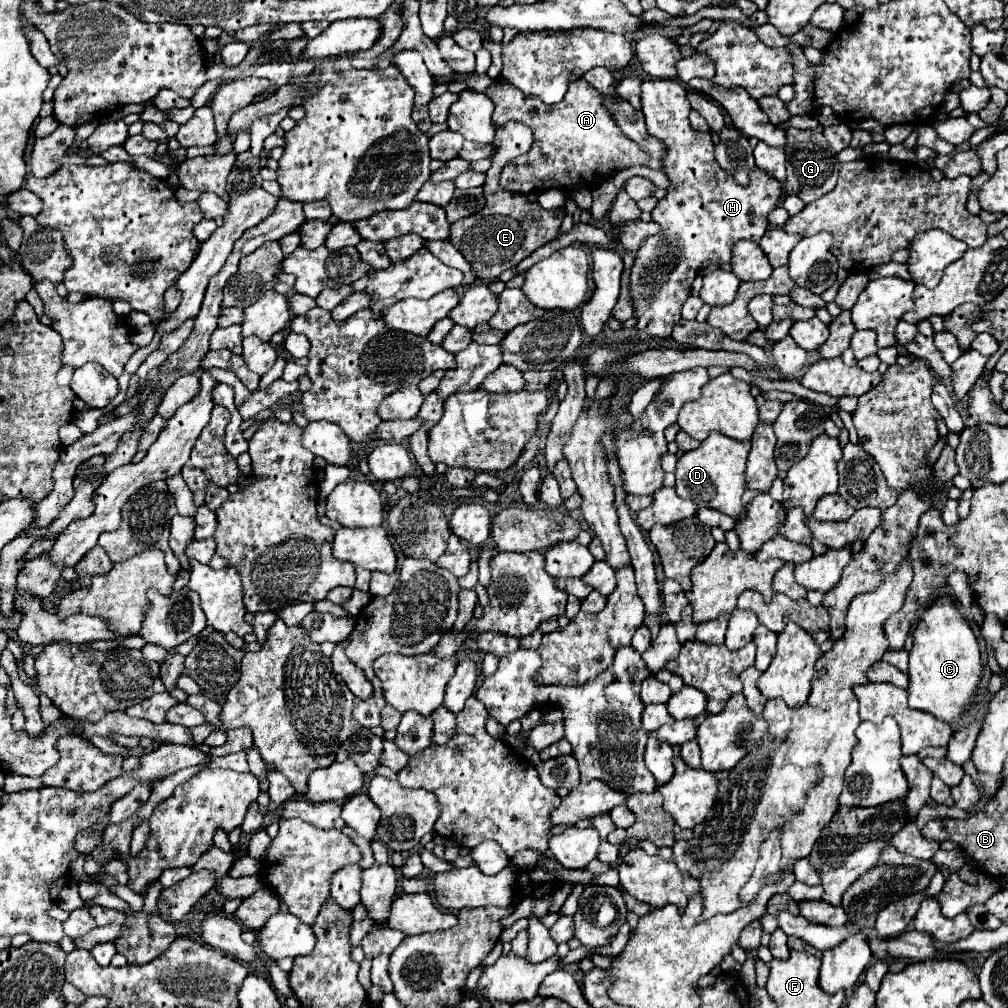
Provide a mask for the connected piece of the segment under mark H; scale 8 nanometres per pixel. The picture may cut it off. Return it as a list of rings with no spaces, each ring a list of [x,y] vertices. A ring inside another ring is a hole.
[[[648,78],[642,82],[646,128],[668,146],[662,164],[672,186],[668,188],[666,198],[652,210],[652,220],[660,224],[662,232],[650,236],[640,246],[630,274],[630,294],[636,310],[634,316],[638,318],[636,328],[658,338],[668,338],[672,334],[672,326],[680,320],[680,308],[690,296],[692,282],[696,274],[708,266],[706,262],[730,262],[732,248],[742,238],[760,242],[768,228],[768,214],[776,208],[780,198],[780,182],[764,170],[754,168],[750,186],[740,186],[718,166],[710,132],[692,130],[688,122],[692,106],[688,104],[686,94],[686,88],[676,80]]]

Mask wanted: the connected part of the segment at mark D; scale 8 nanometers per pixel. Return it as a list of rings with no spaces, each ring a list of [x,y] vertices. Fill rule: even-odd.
[[[712,432],[696,450],[686,452],[676,464],[676,492],[680,498],[688,498],[698,506],[714,508],[732,518],[740,518],[744,512],[742,494],[746,490],[746,458],[750,442],[734,442],[732,438]]]

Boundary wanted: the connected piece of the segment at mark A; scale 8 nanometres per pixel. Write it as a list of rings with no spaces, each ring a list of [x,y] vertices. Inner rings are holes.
[[[496,78],[486,96],[496,106],[492,116],[494,128],[514,120],[526,124],[534,134],[532,148],[504,166],[500,174],[500,186],[504,190],[518,194],[542,194],[550,188],[564,188],[568,192],[578,188],[590,190],[604,182],[604,178],[632,166],[648,166],[650,162],[650,156],[634,140],[628,140],[628,136],[620,132],[620,126],[616,124],[612,112],[608,112],[602,94],[596,92],[596,88],[592,88],[584,78],[572,82],[564,100],[554,106],[548,106],[534,96],[524,96],[504,78]]]

